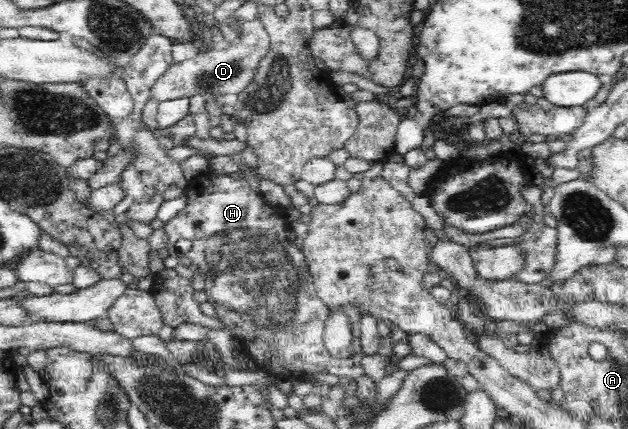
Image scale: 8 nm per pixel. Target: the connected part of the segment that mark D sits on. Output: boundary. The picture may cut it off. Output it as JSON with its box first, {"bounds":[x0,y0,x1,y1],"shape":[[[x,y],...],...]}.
{"bounds":[148,16,269,103],"shape":[[[258,16],[254,20],[239,19],[239,24],[241,24],[243,32],[231,46],[217,51],[208,47],[192,60],[174,62],[150,86],[148,98],[161,103],[175,100],[183,95],[190,98],[206,92],[213,95],[231,93],[238,95],[252,79],[252,72],[256,64],[266,55],[269,37]]]}

